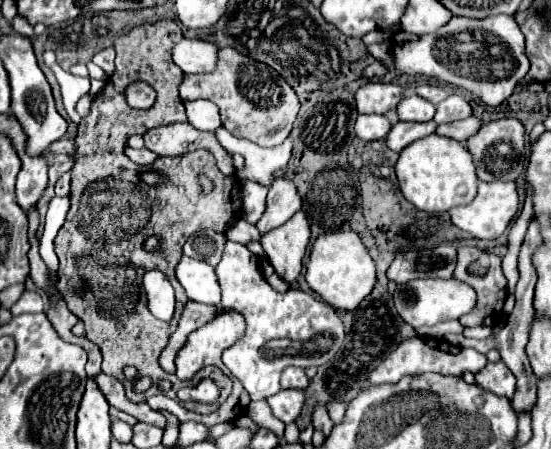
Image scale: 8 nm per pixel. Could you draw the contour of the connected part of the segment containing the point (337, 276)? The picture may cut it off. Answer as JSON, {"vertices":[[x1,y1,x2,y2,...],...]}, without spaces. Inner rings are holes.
{"vertices":[[327,232,321,234,309,254,307,260,307,272,305,280,327,304,339,308,339,310,355,310,373,290,377,282,375,264,363,246,357,232]]}

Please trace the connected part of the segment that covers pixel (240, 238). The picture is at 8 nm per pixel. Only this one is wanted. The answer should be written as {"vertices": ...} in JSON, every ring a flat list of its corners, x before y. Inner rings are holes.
{"vertices":[[237,220,225,234,227,234,229,240,237,240,237,242,243,242,243,244,249,244,249,242,255,242,261,238,259,230,245,220]]}

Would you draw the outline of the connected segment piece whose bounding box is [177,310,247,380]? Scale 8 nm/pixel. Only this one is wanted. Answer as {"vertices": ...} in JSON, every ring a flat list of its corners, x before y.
{"vertices":[[225,310,217,320,205,324,205,328,191,332,189,340,177,354,177,376,181,380,191,380,201,368,211,364,227,370,221,362,221,354,241,340,245,326,247,324,239,312]]}

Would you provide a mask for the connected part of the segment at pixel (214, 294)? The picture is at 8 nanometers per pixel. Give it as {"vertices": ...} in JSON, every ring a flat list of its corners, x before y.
{"vertices":[[183,256,181,262,177,264,177,278,185,288,189,300,203,304,221,302,221,288,217,282,215,268,209,266,207,262]]}

